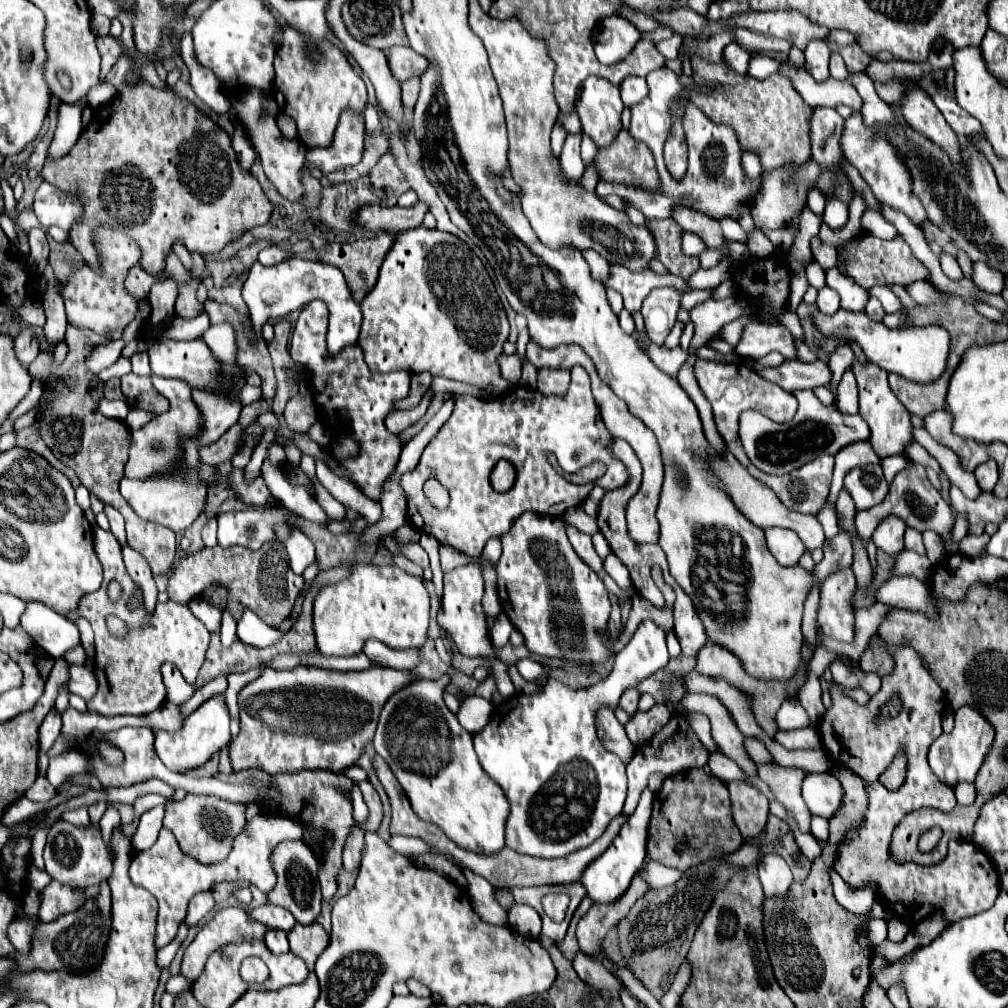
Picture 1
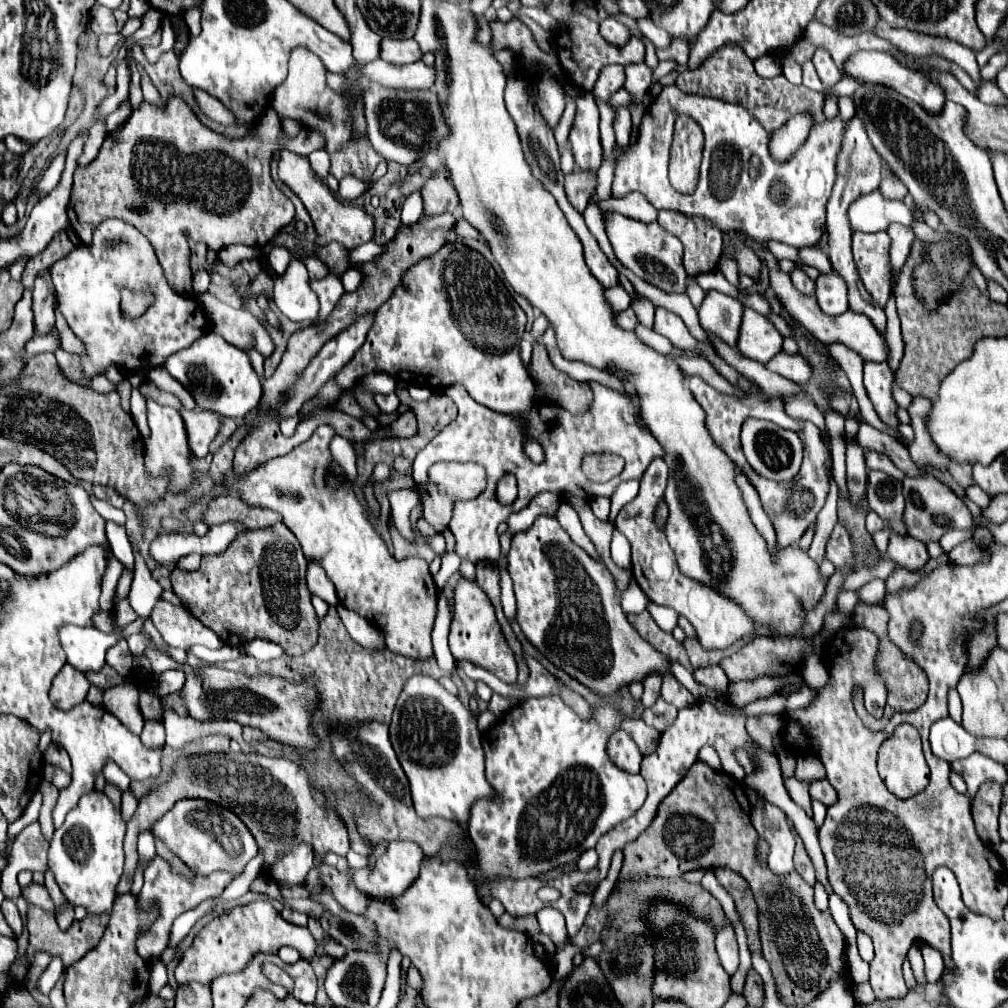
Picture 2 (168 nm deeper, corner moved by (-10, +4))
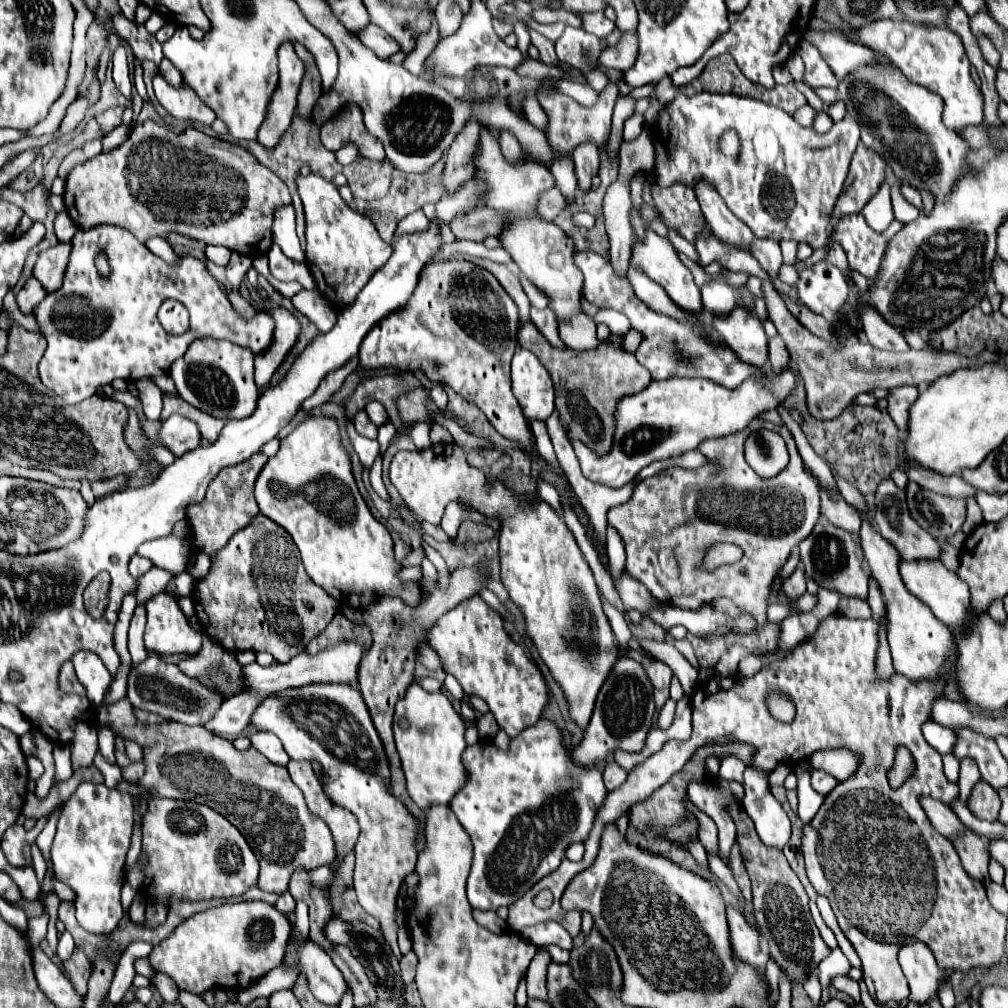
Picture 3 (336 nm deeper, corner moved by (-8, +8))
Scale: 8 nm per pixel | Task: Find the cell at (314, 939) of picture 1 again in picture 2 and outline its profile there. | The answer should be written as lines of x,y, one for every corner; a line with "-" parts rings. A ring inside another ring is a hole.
254,901
248,905
238,905
226,911
220,917
214,917
196,937
188,951
182,953
182,959
176,967
176,981
180,985
198,981
208,985
214,977
222,973
240,971
256,953
278,953
282,945
292,945
300,951
302,959
312,961
316,955
318,943
308,931
308,927
298,927
282,919
282,915
266,901

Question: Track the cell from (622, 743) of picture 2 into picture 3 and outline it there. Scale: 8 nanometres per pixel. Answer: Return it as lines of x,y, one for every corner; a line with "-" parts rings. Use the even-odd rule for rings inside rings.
614,761
604,765
604,785
608,791
620,787
626,781
626,777
628,777
628,773
622,767
618,767

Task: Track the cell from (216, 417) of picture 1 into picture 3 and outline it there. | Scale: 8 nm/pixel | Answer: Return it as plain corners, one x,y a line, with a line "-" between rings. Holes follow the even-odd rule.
172,415
170,419
162,421
158,431
158,441
168,447
176,457
182,457
186,451
192,451
200,445
200,433
196,423
182,415

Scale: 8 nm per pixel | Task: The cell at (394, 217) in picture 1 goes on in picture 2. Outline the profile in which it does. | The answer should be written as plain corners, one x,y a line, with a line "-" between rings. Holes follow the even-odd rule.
442,167
434,181
428,181
422,187
424,199
424,215
440,215
440,213
454,213
458,209
458,195
452,183
446,177
446,169

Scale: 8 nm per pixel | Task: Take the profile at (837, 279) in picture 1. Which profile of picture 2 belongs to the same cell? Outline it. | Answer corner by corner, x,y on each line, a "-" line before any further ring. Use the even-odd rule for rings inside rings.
806,247
798,251
798,263
800,265
808,265
808,267
816,267
820,273
832,273
832,263
830,257
824,249
818,247

